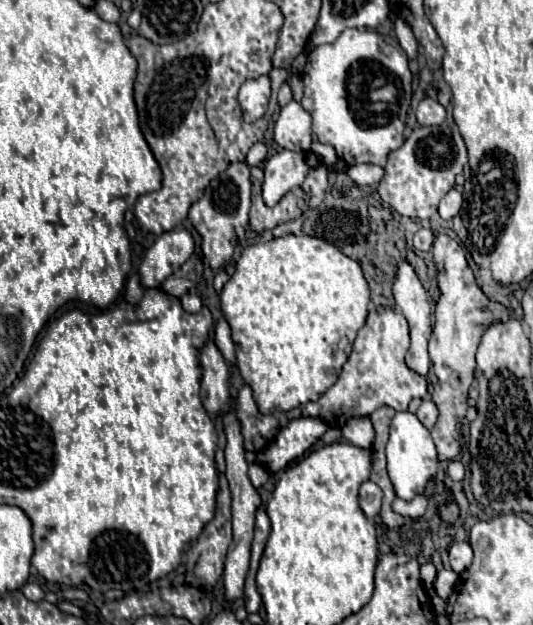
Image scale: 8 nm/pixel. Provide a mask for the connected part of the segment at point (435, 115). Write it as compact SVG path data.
M422 99L416 109L416 119L420 125L440 125L444 117L446 111L436 99Z

